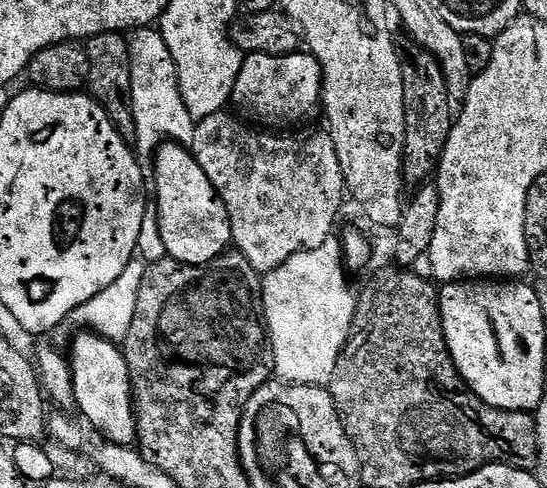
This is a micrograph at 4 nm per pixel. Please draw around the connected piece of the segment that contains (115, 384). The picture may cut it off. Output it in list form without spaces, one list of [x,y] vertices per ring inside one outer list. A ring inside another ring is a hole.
[[[82,332],[74,346],[74,358],[69,359],[69,366],[73,374],[72,398],[78,401],[82,409],[81,417],[103,439],[116,446],[133,447],[136,442],[134,395],[130,392],[130,373],[125,353],[108,338],[95,332]]]

